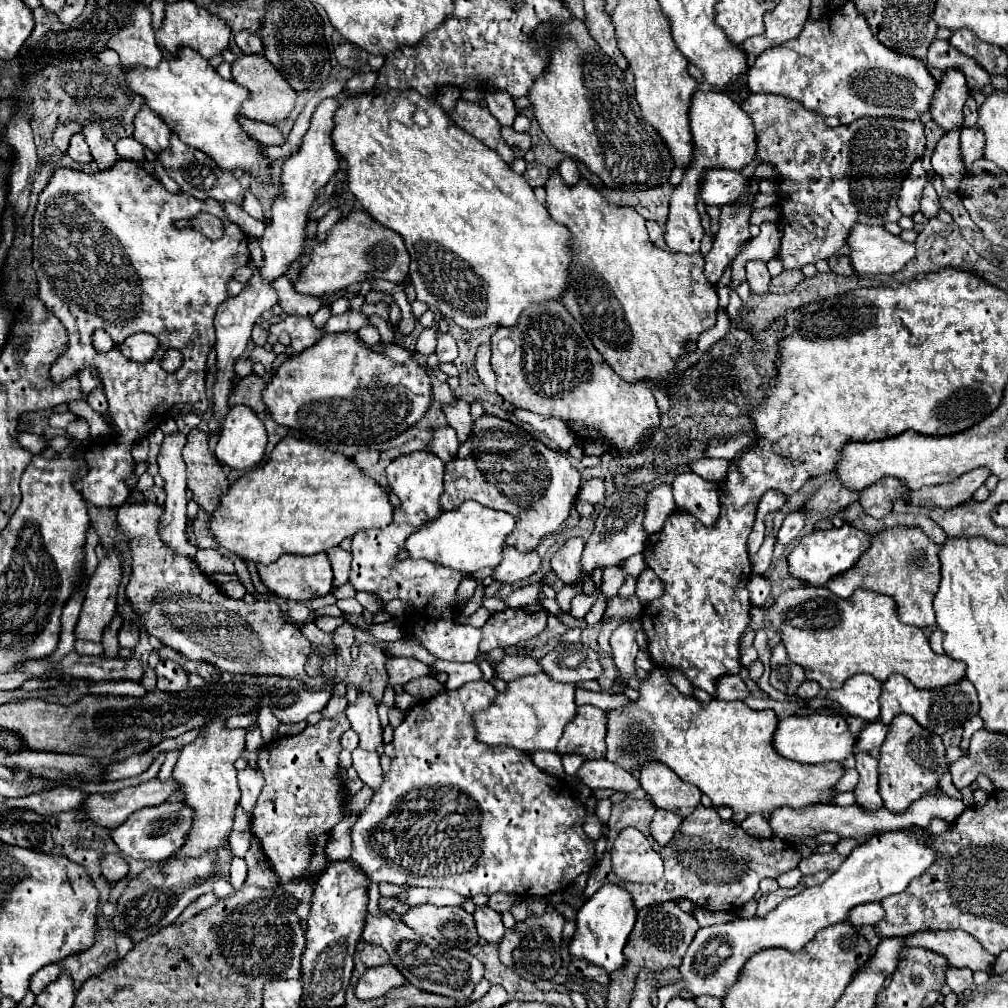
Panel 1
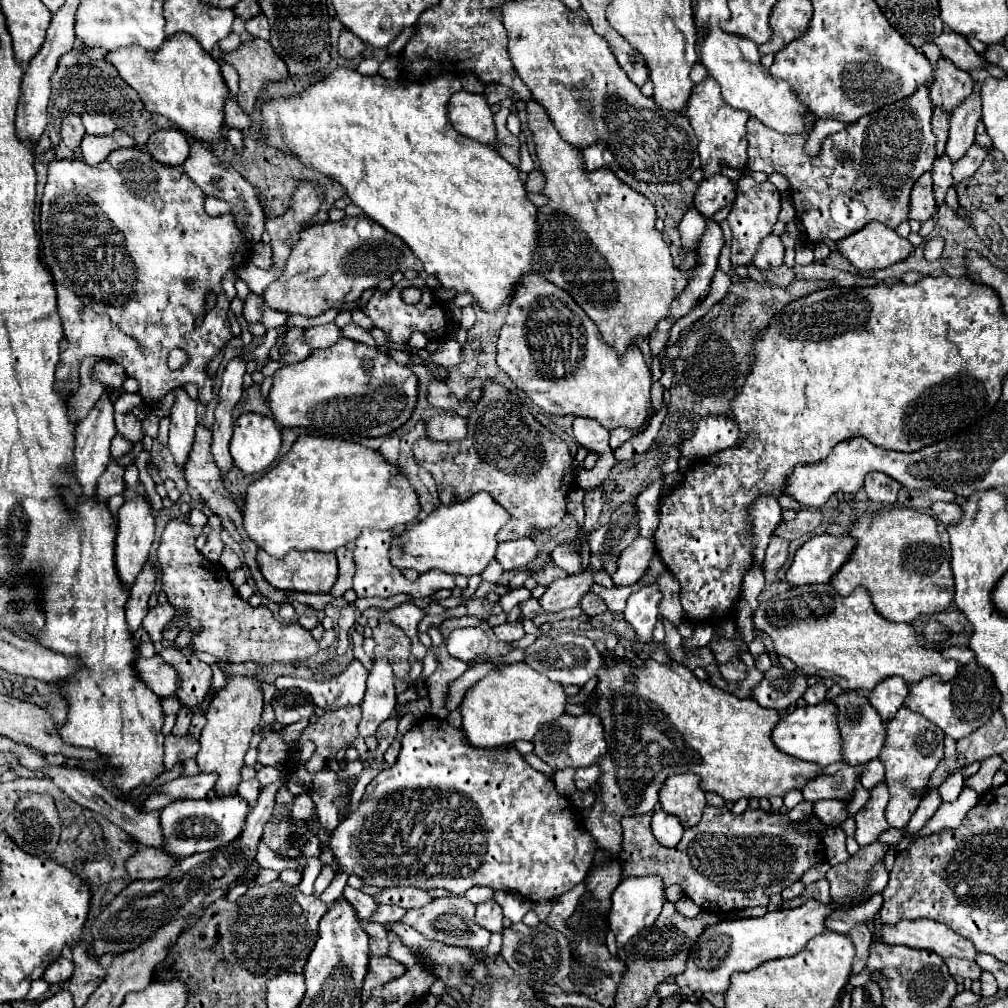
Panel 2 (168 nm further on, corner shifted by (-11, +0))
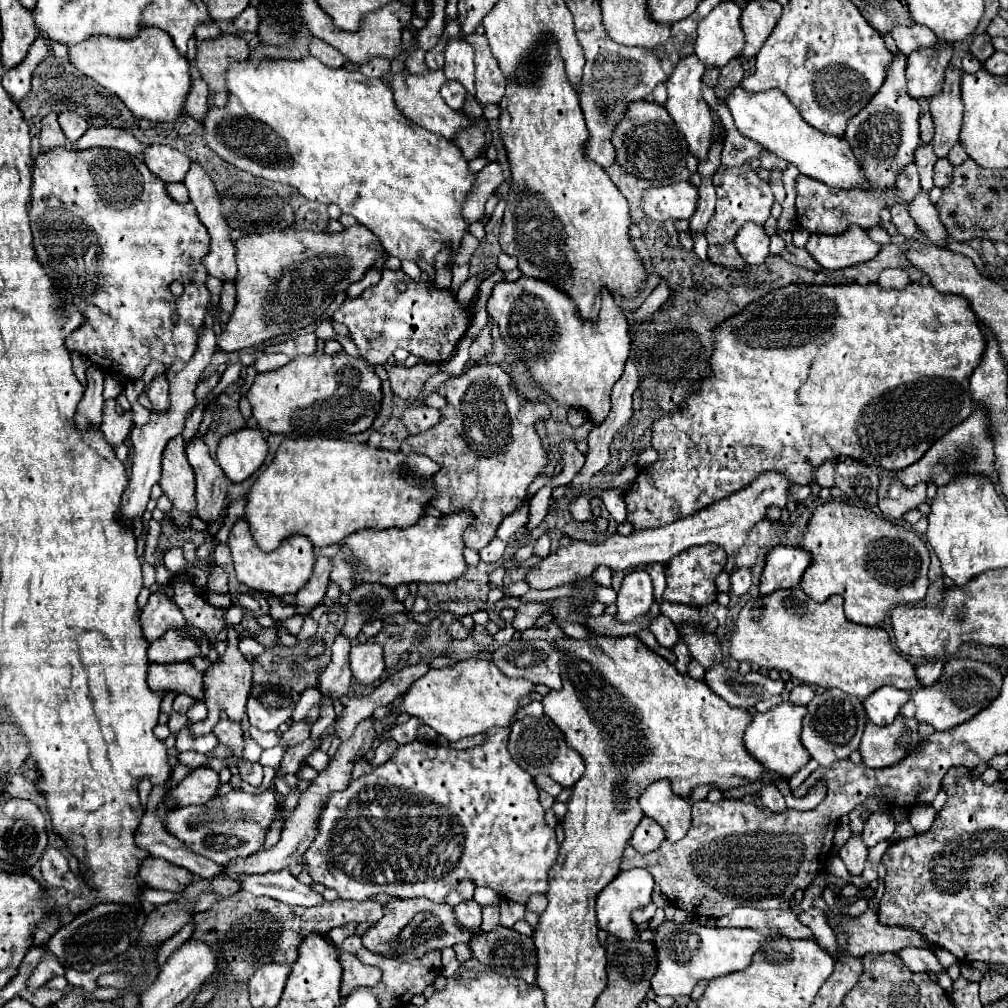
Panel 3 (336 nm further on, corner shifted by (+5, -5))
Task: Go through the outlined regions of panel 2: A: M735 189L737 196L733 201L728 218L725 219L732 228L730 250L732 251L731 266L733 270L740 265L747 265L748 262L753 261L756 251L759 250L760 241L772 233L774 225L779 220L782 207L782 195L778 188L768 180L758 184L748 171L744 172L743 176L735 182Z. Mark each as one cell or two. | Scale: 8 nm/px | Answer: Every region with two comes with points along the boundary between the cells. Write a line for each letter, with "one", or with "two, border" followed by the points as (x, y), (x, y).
A: one

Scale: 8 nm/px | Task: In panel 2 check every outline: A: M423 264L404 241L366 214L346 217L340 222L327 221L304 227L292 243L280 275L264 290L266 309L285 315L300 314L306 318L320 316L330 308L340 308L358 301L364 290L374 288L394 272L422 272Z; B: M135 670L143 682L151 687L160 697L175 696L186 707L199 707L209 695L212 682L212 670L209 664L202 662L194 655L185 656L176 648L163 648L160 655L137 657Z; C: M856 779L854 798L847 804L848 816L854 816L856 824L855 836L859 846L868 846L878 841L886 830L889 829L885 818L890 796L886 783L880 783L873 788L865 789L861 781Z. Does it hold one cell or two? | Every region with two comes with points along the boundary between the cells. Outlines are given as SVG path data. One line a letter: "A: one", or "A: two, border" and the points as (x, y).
A: one
B: two, border (159, 656), (167, 661), (181, 676), (175, 695)
C: two, border (871, 789), (866, 803), (854, 816)

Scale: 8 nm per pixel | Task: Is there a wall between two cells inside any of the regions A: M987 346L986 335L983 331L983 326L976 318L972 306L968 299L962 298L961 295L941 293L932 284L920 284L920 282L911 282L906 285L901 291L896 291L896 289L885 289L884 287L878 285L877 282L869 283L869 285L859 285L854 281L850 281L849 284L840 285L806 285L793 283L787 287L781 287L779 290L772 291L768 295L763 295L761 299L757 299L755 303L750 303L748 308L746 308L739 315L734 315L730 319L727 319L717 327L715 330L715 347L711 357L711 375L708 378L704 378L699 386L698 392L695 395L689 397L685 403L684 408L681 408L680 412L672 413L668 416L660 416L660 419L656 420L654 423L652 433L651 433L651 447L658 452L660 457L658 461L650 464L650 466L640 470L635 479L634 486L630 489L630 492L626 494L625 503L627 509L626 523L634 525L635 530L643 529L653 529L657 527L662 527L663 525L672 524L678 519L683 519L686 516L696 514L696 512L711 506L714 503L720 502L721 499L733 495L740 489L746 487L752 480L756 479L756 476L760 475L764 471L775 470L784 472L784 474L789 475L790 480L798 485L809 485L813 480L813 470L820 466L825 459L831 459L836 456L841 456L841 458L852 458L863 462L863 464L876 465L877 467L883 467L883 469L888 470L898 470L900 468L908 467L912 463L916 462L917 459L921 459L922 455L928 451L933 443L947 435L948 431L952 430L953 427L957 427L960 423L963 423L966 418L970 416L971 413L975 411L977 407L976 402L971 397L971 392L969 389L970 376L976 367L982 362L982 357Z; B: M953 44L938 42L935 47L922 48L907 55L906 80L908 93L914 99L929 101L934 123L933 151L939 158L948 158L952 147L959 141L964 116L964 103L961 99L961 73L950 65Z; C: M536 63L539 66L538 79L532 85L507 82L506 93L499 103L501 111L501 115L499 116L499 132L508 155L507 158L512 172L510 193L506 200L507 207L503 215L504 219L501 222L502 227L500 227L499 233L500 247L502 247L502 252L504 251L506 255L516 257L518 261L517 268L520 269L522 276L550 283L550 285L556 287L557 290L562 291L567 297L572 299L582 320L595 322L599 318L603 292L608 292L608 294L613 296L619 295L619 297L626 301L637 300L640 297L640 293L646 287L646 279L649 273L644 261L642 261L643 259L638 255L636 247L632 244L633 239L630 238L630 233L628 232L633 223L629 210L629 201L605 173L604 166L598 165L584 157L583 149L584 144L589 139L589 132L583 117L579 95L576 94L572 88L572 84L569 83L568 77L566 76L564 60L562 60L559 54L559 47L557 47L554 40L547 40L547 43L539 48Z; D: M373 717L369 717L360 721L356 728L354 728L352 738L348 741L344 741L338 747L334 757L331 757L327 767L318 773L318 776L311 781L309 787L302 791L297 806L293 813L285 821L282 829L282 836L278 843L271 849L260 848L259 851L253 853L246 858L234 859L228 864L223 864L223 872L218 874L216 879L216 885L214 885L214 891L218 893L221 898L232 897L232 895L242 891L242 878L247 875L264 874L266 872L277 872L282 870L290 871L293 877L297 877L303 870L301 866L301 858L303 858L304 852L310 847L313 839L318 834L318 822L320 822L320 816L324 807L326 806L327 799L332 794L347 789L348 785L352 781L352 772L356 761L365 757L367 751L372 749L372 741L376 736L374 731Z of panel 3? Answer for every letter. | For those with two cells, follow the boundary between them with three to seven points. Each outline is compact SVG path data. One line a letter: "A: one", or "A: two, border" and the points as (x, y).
A: one
B: two, border (949, 64), (944, 74), (940, 92), (933, 94), (927, 100)
C: one
D: one

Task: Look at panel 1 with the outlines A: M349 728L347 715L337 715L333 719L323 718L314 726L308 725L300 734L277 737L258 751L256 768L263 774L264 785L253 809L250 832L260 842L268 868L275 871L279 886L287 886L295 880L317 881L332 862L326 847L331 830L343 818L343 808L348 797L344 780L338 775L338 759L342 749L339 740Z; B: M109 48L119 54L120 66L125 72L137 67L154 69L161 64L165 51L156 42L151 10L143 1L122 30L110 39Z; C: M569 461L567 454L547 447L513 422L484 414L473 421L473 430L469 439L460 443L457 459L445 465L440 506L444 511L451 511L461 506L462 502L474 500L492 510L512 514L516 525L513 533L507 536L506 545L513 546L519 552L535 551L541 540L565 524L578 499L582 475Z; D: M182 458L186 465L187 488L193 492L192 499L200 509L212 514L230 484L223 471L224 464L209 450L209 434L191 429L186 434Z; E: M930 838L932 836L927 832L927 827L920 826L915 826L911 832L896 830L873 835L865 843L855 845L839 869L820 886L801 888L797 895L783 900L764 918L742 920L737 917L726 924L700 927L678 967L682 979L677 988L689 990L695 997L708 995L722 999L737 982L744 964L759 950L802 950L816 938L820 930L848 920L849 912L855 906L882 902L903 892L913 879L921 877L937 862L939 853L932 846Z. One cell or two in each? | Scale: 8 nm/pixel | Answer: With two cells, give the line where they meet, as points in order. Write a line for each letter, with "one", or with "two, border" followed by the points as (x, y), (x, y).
A: one
B: one
C: one
D: one
E: one

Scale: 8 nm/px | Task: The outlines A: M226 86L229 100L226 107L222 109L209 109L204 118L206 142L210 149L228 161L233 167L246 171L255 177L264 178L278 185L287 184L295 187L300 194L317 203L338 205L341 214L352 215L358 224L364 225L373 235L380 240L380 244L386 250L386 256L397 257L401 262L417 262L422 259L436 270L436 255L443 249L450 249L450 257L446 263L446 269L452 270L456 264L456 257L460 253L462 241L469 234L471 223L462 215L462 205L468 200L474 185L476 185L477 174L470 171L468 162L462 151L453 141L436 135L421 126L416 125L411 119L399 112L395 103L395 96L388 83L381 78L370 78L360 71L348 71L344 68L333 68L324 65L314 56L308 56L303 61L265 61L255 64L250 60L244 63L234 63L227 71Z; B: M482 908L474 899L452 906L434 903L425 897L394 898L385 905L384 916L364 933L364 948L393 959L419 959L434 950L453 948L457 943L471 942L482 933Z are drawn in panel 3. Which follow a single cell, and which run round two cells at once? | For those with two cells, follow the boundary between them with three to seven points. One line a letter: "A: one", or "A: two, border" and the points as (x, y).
A: one
B: two, border (454, 906), (453, 913), (455, 917), (471, 934), (472, 939)

